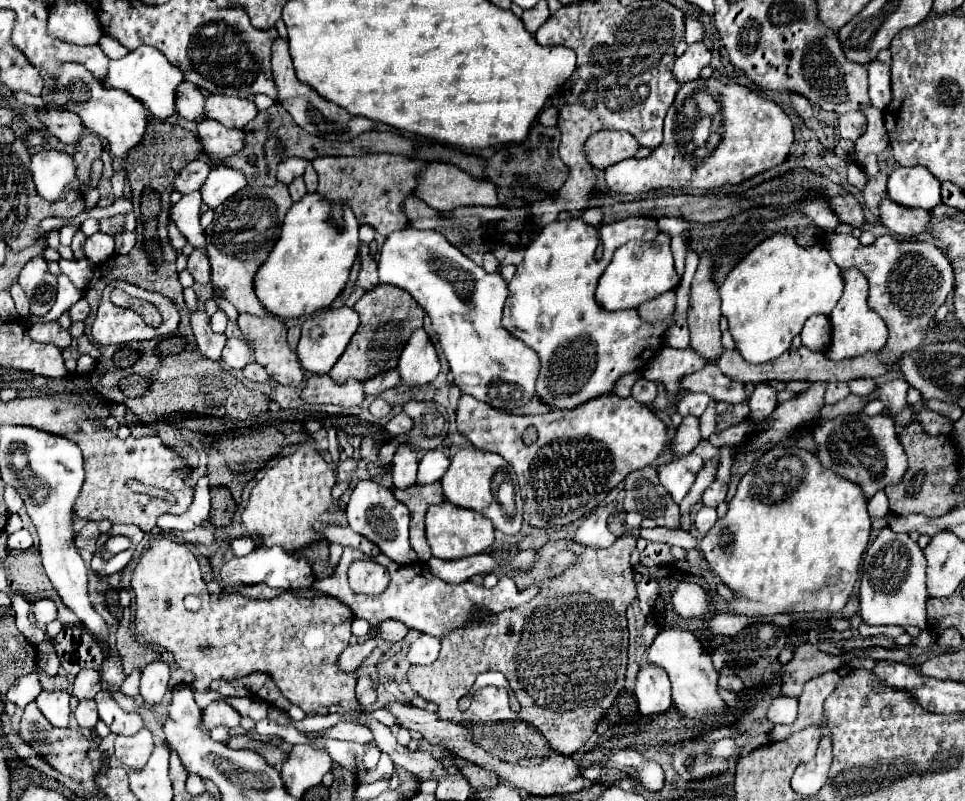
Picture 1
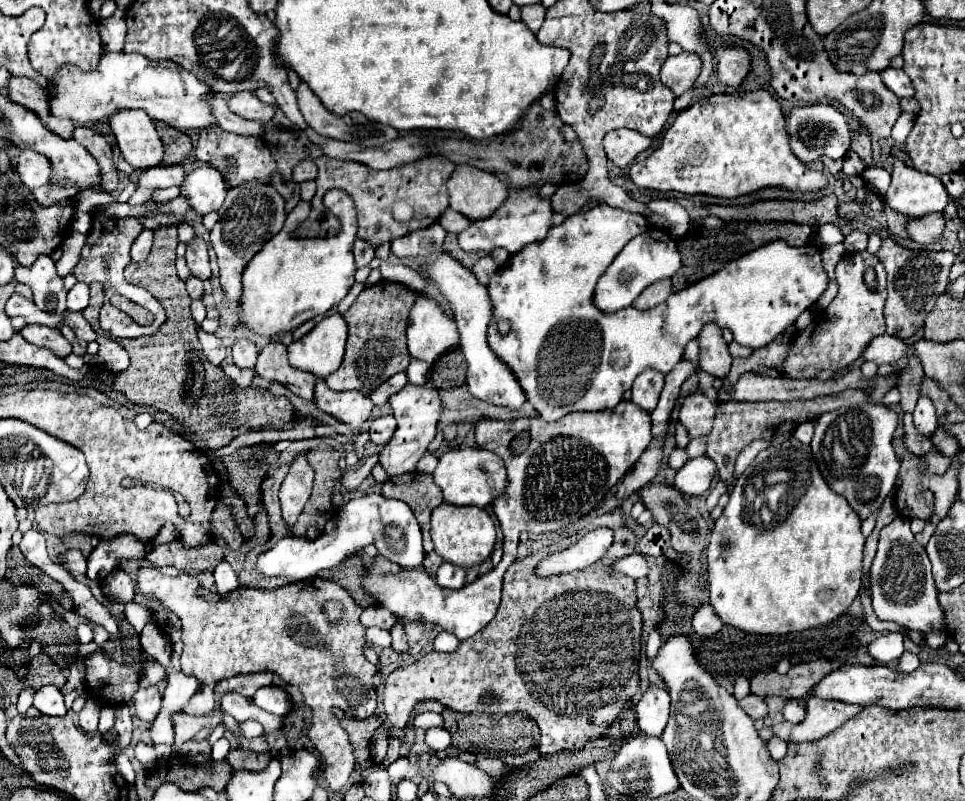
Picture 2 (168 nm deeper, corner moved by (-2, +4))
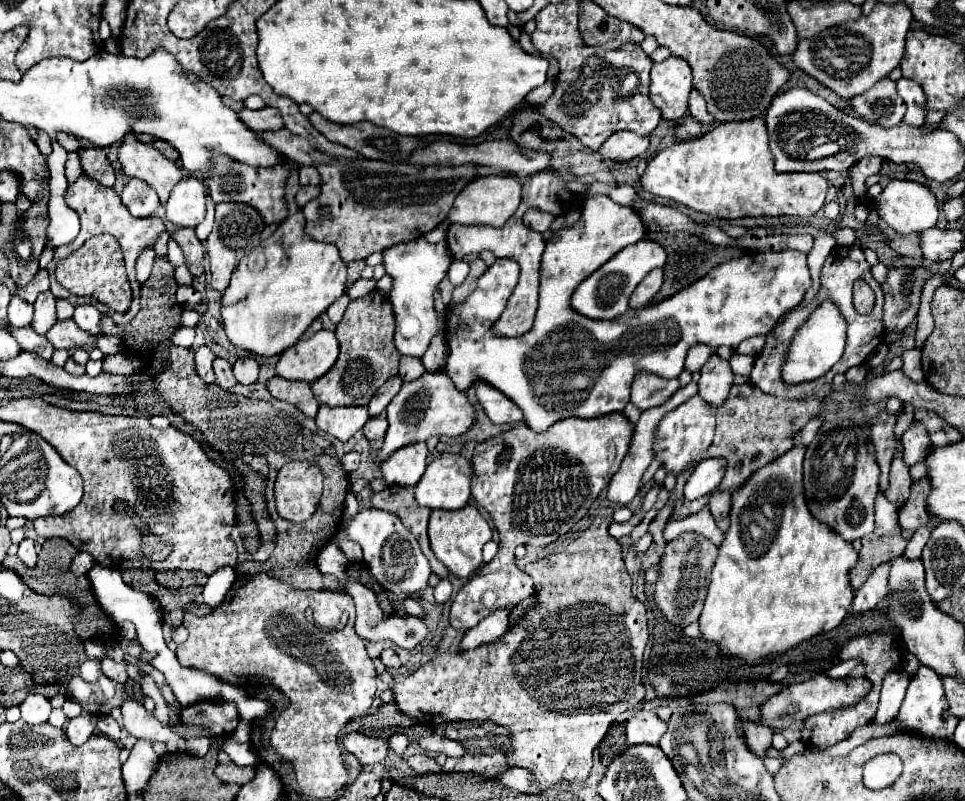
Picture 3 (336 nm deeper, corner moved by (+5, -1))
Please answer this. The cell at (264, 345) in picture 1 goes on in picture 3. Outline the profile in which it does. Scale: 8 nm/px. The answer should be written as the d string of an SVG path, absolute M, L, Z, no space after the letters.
M274 376L266 382L266 386L268 386L268 390L272 392L274 398L294 404L300 412L304 412L310 418L316 416L316 410L318 410L320 404L314 398L308 382L296 382L296 380L286 380L286 378Z

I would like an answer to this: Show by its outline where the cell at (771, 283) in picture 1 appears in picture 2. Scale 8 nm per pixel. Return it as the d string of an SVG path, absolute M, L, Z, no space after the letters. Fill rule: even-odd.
M605 203L581 215L567 217L561 225L553 227L545 241L525 245L511 261L495 271L487 283L487 293L493 305L491 325L487 329L489 347L495 349L499 359L513 371L527 401L533 405L543 421L557 421L573 411L605 411L619 405L623 393L631 389L633 379L647 367L669 373L681 359L687 341L695 339L707 323L729 329L739 345L757 349L771 343L791 325L805 309L809 309L827 289L827 273L821 265L821 249L814 244L791 247L785 241L773 241L755 249L731 263L719 273L693 283L679 293L671 293L667 301L655 309L639 311L627 307L615 313L603 313L593 305L593 291L597 279L605 273L617 253L639 233L647 231L647 217L609 207ZM509 319L511 333L499 335L497 321Z

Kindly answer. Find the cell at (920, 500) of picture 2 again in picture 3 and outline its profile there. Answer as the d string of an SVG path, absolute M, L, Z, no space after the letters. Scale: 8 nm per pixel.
M922 478L912 484L910 498L904 502L904 506L898 510L900 526L908 530L916 530L922 524L928 522L928 510L926 510L926 500L930 494L930 480Z

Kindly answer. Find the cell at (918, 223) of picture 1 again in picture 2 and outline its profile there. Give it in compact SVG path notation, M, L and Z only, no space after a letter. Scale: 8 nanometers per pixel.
M931 213L921 219L909 219L907 225L909 237L921 245L931 245L939 241L943 237L943 229L945 229L945 221L941 213Z

